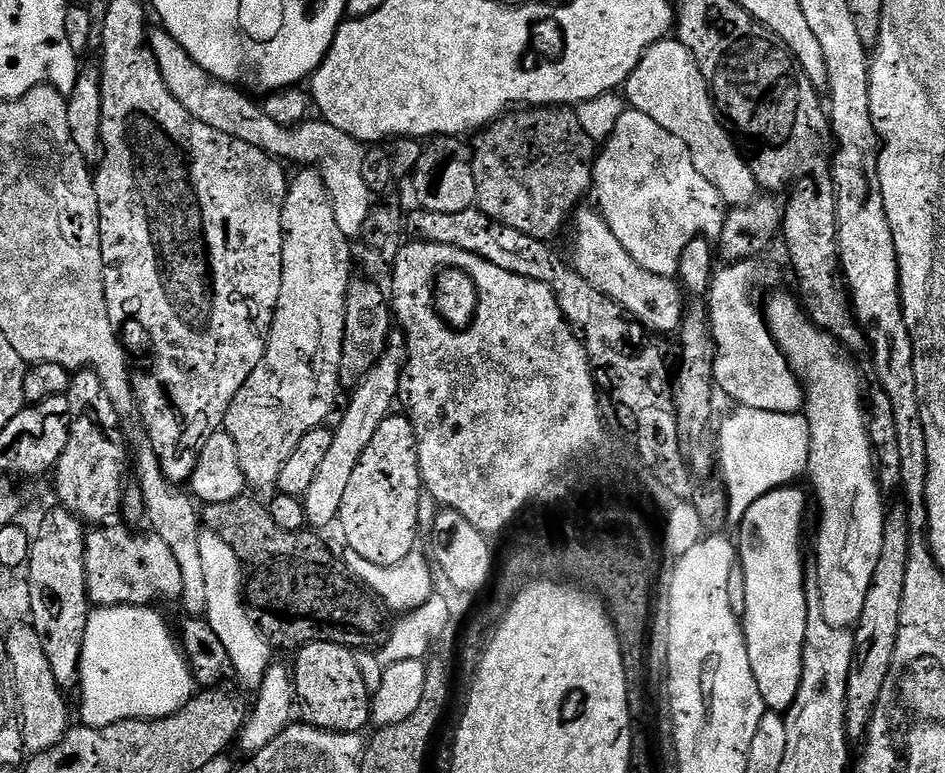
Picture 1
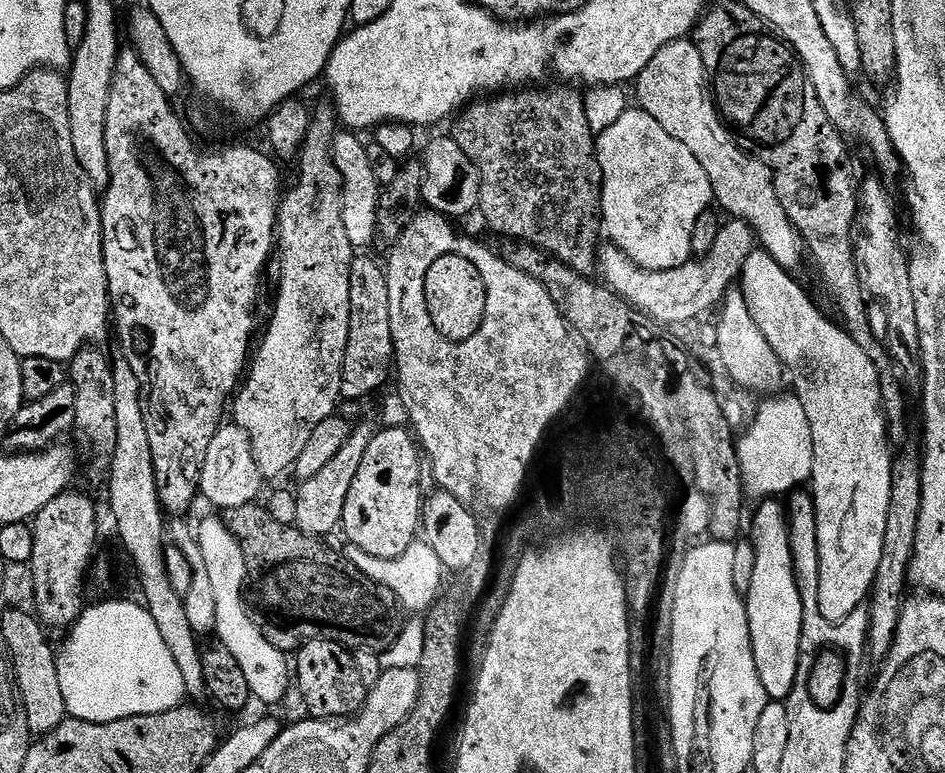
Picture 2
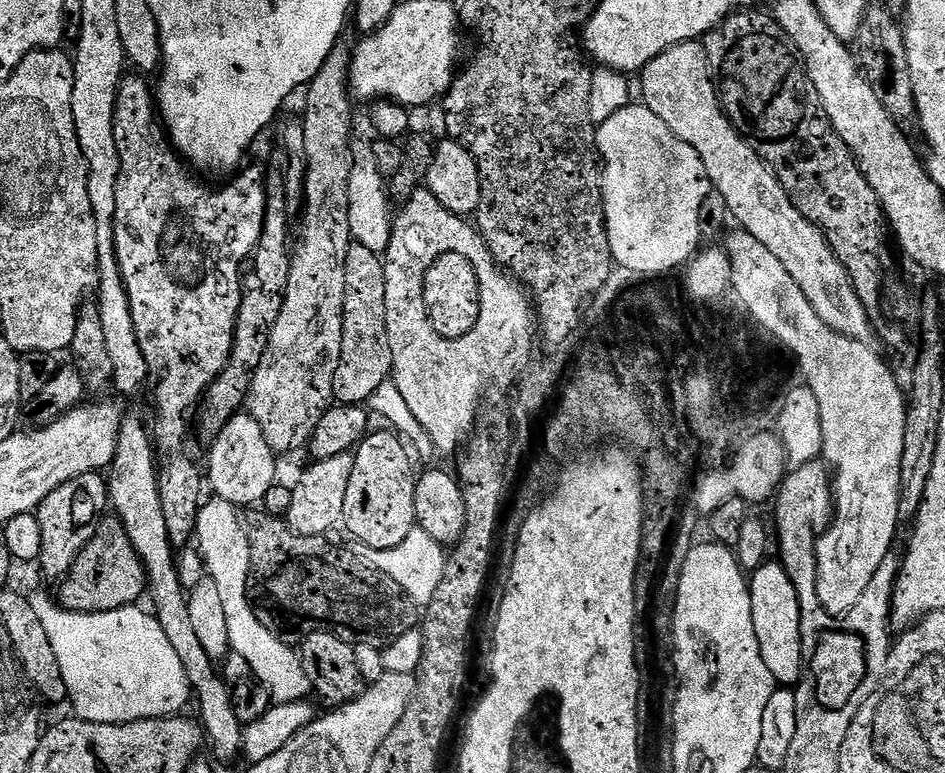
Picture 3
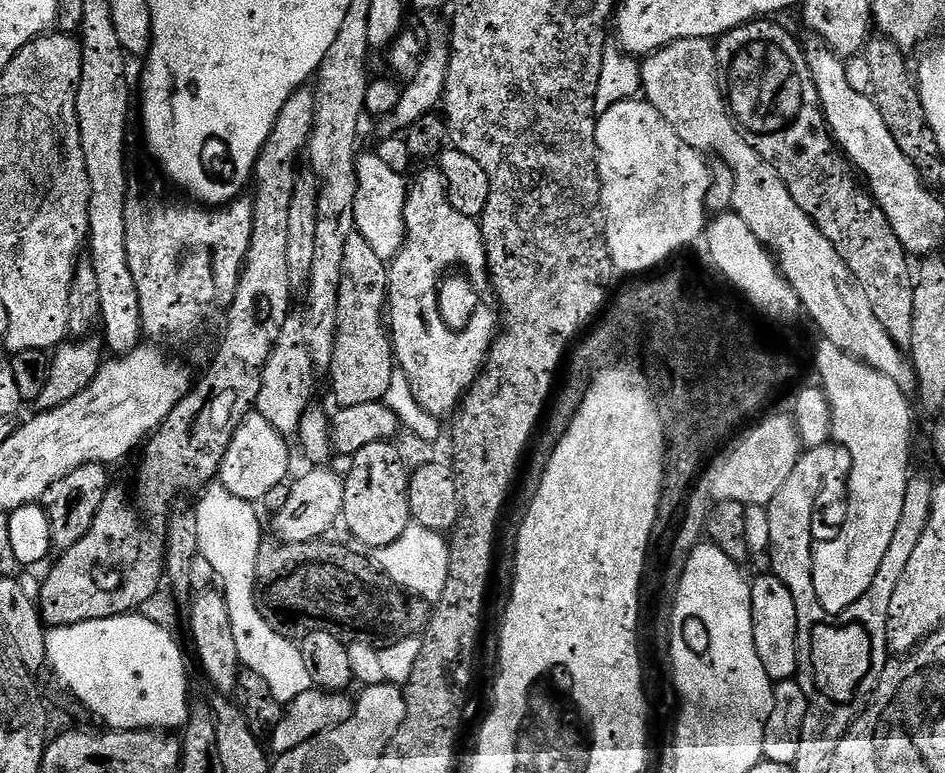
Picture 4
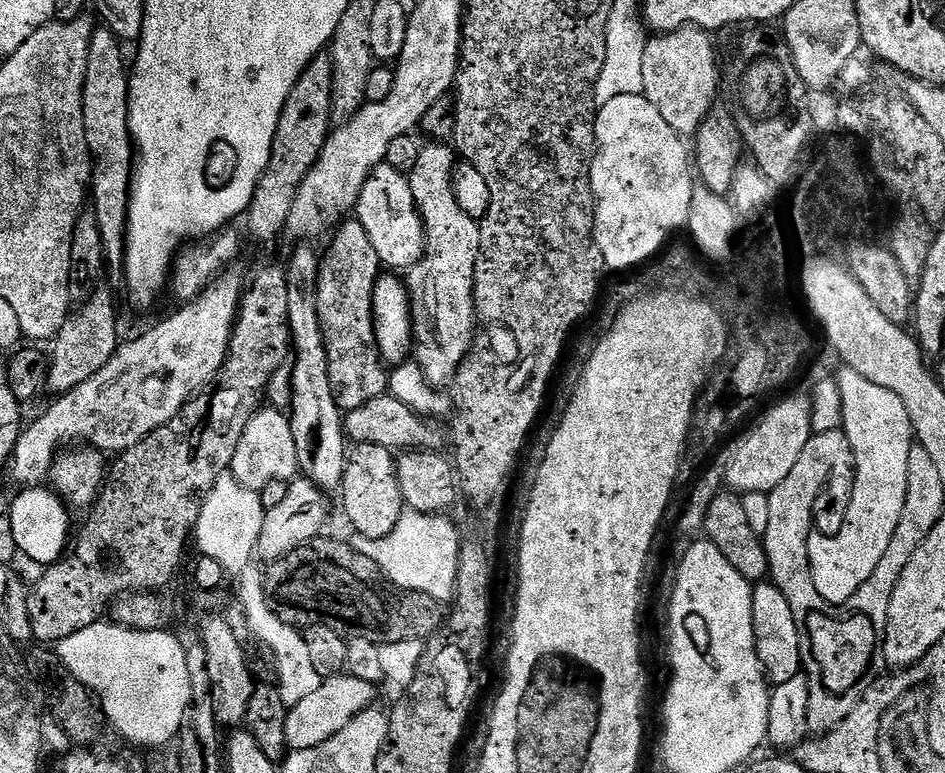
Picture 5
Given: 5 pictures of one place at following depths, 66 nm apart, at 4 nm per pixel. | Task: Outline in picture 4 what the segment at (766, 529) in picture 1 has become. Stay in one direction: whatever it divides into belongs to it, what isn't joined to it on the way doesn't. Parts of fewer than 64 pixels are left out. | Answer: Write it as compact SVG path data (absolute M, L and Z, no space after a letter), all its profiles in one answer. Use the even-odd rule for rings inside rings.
M771 574L753 579L751 586L754 646L758 650L758 658L762 658L762 666L766 666L766 674L773 682L793 679L798 672L798 610L794 610L794 598L790 598L790 590L782 586L780 579Z

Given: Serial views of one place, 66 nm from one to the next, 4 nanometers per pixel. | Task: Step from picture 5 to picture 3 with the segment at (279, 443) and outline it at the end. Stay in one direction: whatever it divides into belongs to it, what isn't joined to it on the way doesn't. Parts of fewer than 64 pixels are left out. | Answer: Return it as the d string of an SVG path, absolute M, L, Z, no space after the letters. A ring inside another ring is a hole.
M237 414L228 421L225 428L215 433L216 441L212 444L212 453L206 456L206 480L219 499L237 506L243 504L259 505L264 495L277 483L277 455L266 442L262 426L254 422L252 416Z

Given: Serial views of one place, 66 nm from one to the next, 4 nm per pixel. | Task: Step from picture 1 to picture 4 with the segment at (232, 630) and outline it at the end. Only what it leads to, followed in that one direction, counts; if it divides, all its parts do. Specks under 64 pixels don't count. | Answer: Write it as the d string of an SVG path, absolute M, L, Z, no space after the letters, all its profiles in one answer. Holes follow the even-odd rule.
M213 482L203 489L199 497L200 504L195 505L196 517L200 521L200 550L208 557L210 566L214 566L217 581L222 582L224 601L230 610L230 622L234 626L234 642L238 645L238 658L244 668L254 670L266 678L266 686L270 686L270 694L281 706L292 704L300 694L314 688L310 678L310 670L306 670L306 658L302 658L300 645L295 639L278 634L262 618L260 607L256 605L256 567L258 566L258 550L262 543L260 537L260 516L256 513L257 505L251 500L238 498L219 482Z

